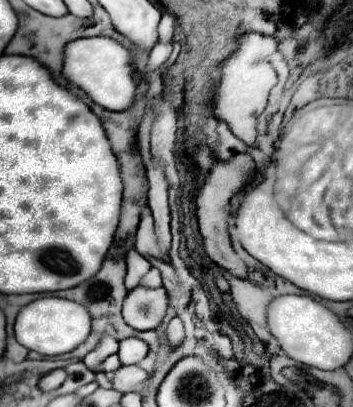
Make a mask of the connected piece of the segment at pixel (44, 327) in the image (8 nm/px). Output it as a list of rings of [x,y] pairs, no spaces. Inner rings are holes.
[[[43,296],[27,306],[23,306],[15,318],[15,338],[19,344],[23,344],[27,350],[35,350],[45,356],[57,356],[67,354],[75,350],[79,344],[85,342],[85,338],[91,332],[91,316],[85,306],[55,298],[55,296]]]

